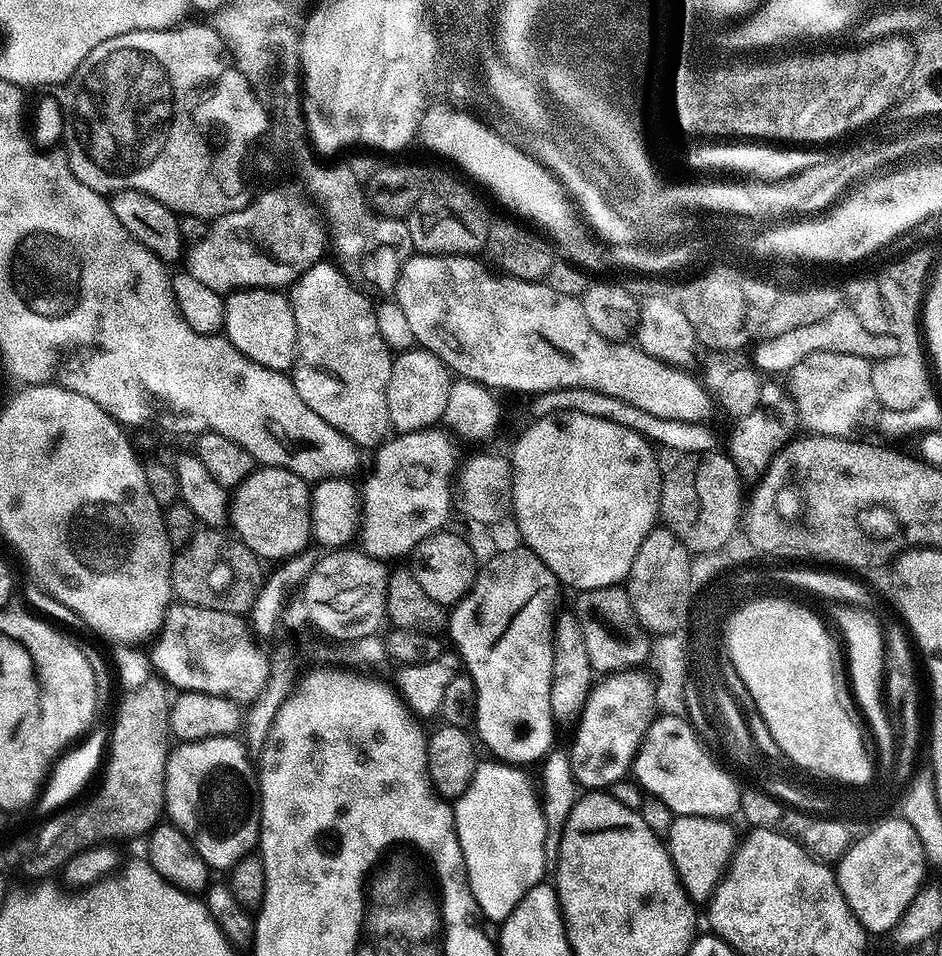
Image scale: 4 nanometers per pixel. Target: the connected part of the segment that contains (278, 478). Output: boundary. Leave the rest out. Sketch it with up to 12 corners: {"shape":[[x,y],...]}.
{"shape":[[257,467],[231,497],[235,535],[261,561],[314,540],[309,481]]}

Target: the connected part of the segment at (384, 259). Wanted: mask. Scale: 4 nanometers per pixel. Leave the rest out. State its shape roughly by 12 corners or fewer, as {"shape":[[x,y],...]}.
{"shape":[[309,162],[303,191],[349,280],[395,293],[414,254],[407,223],[378,216],[344,164]]}

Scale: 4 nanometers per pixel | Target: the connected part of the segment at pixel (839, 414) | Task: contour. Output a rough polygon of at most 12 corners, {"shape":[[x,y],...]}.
{"shape":[[819,352],[790,373],[795,415],[848,438],[877,423],[873,361]]}

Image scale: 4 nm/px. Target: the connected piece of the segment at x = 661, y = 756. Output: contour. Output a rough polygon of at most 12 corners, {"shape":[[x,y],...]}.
{"shape":[[657,715],[631,775],[673,816],[726,820],[741,785],[683,715]]}

